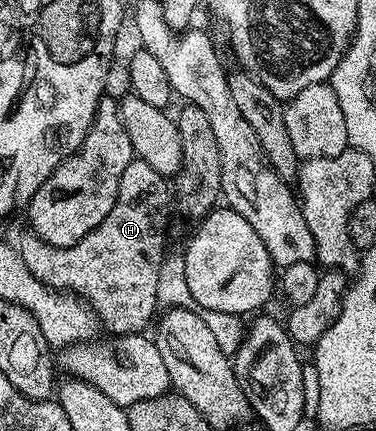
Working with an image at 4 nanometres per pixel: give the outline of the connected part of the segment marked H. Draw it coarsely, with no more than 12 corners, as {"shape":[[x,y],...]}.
{"shape":[[133,158],[114,210],[69,248],[25,234],[38,282],[117,337],[158,312],[169,181]]}

